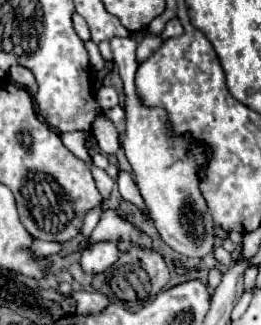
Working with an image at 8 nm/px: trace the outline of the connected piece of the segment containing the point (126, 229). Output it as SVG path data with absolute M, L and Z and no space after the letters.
M105 209L101 213L97 227L89 235L87 243L83 243L81 247L91 247L93 243L99 243L99 241L113 241L113 243L129 241L137 247L153 249L153 239L145 235L141 229L137 229L125 215L119 215L119 209Z

